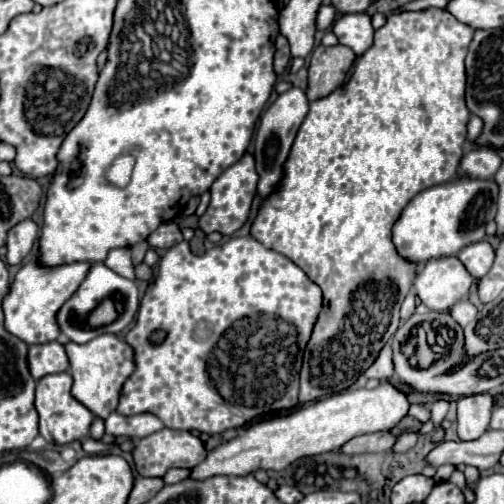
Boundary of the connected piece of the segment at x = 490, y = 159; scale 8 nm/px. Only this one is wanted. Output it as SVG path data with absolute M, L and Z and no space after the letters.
M484 149L484 151L468 151L462 157L462 171L466 175L472 175L472 179L492 179L494 173L500 169L502 159L496 151Z

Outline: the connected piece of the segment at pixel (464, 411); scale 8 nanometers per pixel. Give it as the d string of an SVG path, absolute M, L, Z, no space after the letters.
M488 393L458 399L458 439L474 441L488 431L494 403Z

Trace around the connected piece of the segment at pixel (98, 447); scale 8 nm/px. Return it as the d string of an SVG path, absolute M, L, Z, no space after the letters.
M84 439L82 441L82 449L88 453L88 455L96 455L96 453L106 453L114 447L114 443L102 443L102 441L94 441L94 439Z

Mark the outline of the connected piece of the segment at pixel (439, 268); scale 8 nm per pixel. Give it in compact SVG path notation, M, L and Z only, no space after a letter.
M438 257L426 261L414 281L414 289L426 307L442 311L466 297L472 283L474 277L468 275L458 257Z

